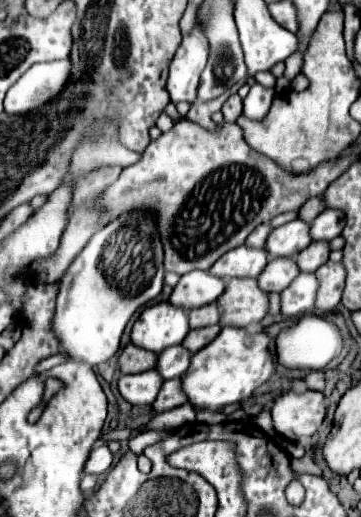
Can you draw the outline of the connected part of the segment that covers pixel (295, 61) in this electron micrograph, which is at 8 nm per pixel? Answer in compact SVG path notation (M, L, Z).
M295 52L295 54L291 54L287 60L285 60L285 64L287 64L287 70L285 70L285 76L289 78L289 80L293 80L297 74L299 74L299 68L301 68L301 62L303 62L303 58L301 58L301 54L299 52Z

